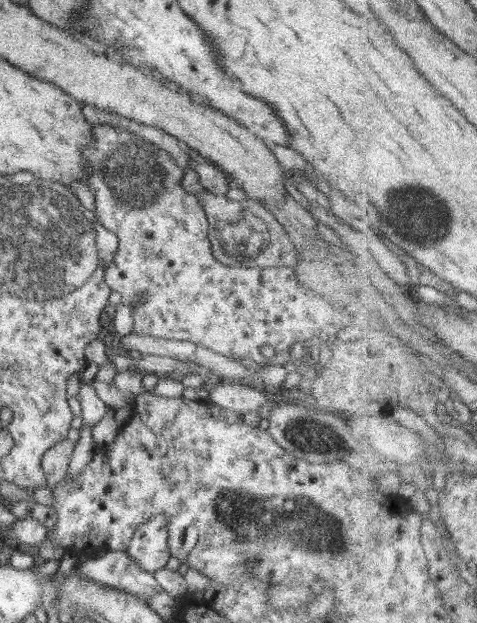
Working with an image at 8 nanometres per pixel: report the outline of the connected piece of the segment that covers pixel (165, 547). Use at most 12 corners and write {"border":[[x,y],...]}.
{"border":[[166,514],[137,526],[126,551],[154,574],[171,556]]}

